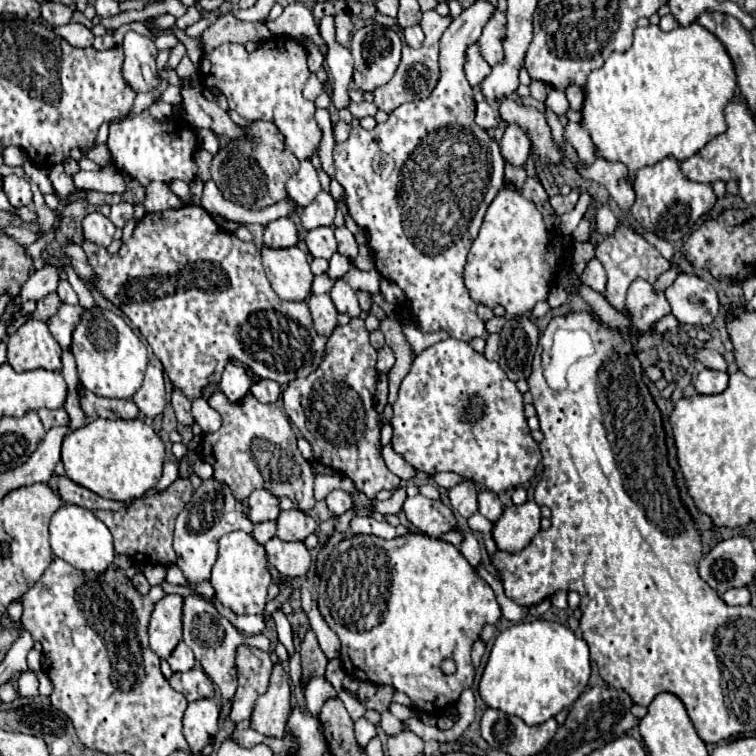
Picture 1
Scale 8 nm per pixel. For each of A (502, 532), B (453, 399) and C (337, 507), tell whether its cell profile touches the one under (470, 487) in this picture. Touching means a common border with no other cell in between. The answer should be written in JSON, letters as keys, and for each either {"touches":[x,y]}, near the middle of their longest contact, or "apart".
{"A":"apart","B":{"touches":[474,480]},"C":"apart"}

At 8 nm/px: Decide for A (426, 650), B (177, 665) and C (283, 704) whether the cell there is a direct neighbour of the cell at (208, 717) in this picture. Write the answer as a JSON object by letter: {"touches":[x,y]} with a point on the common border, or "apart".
{"A":"apart","B":"apart","C":"apart"}

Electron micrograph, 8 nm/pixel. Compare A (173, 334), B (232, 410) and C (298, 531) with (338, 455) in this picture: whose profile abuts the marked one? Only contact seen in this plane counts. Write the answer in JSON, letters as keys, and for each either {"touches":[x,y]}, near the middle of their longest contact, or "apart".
{"A":{"touches":[315,367]},"B":{"touches":[289,418]},"C":"apart"}

